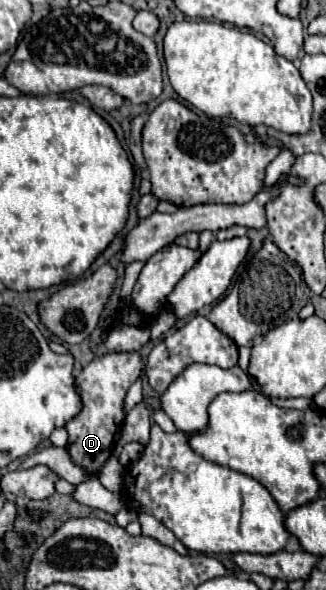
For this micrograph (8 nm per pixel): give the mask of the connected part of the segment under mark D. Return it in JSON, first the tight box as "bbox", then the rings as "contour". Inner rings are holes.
{"bbox":[67,352,145,474],"contour":[[[111,352],[105,356],[97,356],[83,372],[77,376],[77,388],[83,398],[83,410],[67,422],[69,432],[69,452],[71,458],[81,464],[89,474],[99,474],[105,460],[113,454],[113,448],[119,440],[125,412],[123,412],[123,398],[129,386],[141,376],[145,370],[145,360],[141,352]]]}

